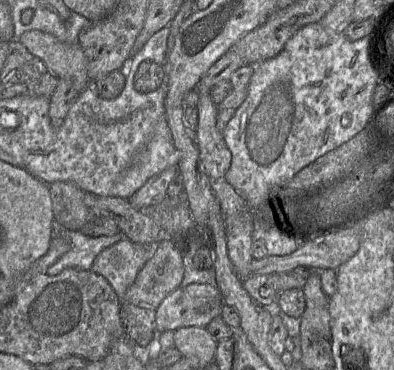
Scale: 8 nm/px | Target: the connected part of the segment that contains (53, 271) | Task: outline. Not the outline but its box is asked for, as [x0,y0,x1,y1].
[46,220,124,276]

